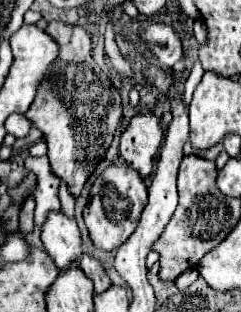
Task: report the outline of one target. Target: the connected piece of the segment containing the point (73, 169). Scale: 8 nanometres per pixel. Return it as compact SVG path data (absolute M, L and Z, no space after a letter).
M56 21L48 23L46 33L60 45L60 55L50 65L48 79L38 85L36 99L26 111L26 119L40 129L46 139L52 173L68 185L74 197L78 197L90 173L104 159L122 123L122 97L114 93L108 75L94 65L90 35L84 27Z

